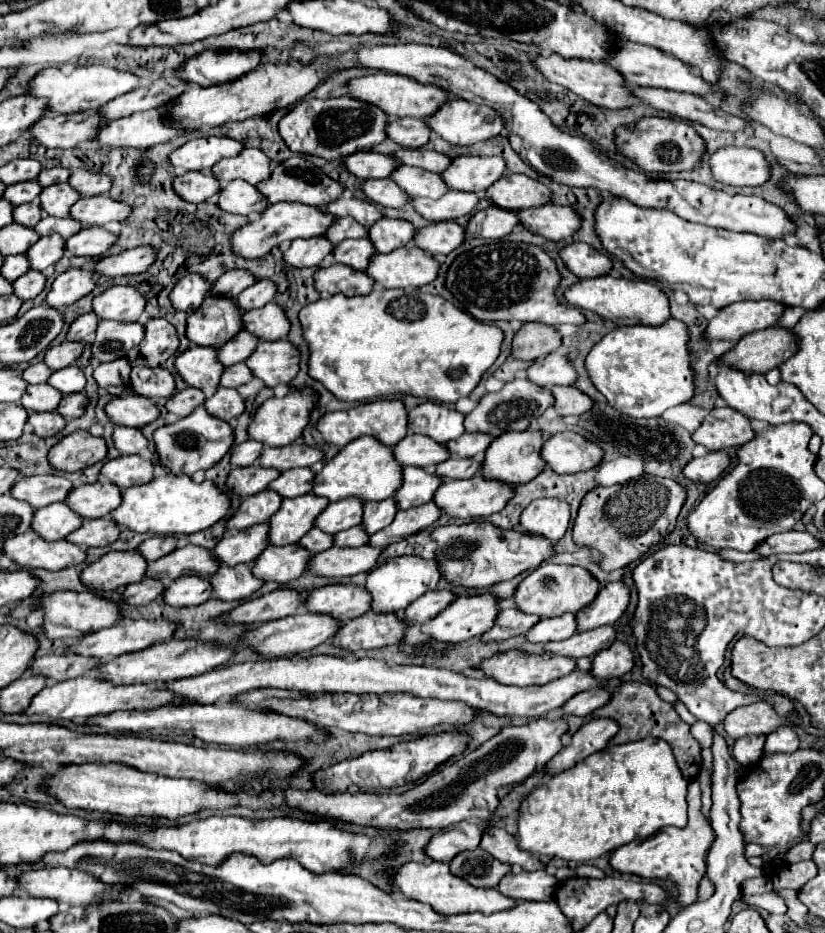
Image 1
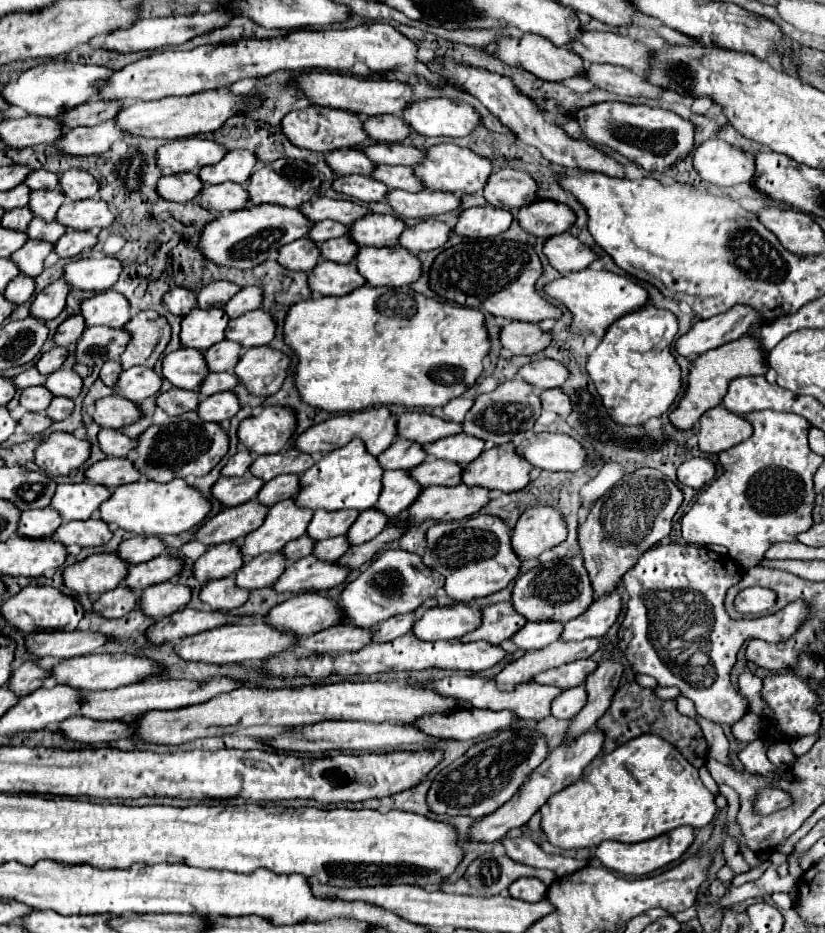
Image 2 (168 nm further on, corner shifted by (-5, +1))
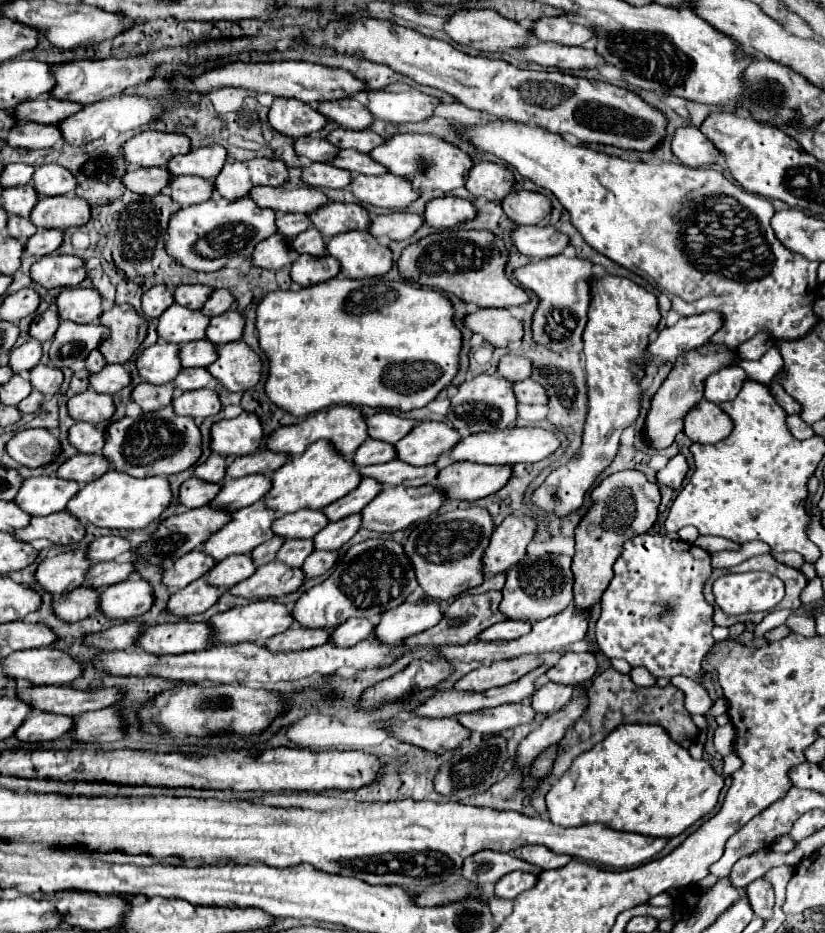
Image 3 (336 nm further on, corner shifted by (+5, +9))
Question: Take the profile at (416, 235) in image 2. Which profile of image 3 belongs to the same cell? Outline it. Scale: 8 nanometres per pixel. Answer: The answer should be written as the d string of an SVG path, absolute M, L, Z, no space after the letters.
M392 211L386 215L374 217L368 225L368 233L374 235L376 239L402 241L402 239L408 239L422 223L424 223L422 215L414 215L408 211Z

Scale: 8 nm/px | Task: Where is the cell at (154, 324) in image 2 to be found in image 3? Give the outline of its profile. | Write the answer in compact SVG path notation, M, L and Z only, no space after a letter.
M114 305L98 321L110 329L110 337L98 347L106 363L130 361L146 337L148 321L132 305Z

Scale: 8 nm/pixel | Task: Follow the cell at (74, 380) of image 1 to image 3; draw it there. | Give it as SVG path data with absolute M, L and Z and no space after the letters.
M36 365L30 369L30 383L42 395L52 397L62 385L62 371L52 369L48 365Z

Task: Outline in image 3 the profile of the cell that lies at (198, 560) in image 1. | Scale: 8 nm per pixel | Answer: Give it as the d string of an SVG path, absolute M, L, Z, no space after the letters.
M108 561L108 563L94 563L84 579L84 585L94 587L94 589L102 589L114 583L120 583L124 579L128 579L128 575L134 571L132 563L116 563L116 561Z

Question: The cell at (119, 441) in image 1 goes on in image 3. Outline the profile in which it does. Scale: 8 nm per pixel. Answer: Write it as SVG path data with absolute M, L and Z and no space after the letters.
M74 423L68 429L68 441L80 453L100 453L104 447L104 433L90 423Z

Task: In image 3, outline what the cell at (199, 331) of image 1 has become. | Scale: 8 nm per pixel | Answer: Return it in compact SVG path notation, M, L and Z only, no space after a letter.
M174 303L160 315L156 331L160 339L168 343L184 345L190 341L204 339L206 327L208 327L208 317L204 313L188 311L186 307Z

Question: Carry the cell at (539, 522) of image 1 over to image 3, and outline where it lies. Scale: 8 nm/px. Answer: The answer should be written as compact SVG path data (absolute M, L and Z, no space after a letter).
M510 515L494 529L490 545L482 555L482 573L494 577L506 573L514 563L526 555L526 545L534 539L536 523L526 515Z

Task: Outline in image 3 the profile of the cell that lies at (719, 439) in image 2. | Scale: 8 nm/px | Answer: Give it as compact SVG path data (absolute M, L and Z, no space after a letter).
M702 399L684 417L684 433L696 443L716 443L732 431L730 417L712 401Z

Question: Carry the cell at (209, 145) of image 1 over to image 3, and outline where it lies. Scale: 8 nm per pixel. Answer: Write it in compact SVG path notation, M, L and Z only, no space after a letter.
M142 131L120 147L124 161L140 167L162 167L174 155L188 151L190 139L186 135L162 131Z

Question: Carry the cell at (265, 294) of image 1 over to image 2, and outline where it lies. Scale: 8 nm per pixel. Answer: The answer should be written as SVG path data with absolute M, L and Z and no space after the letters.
M244 287L224 305L224 311L230 315L230 319L234 319L248 311L258 309L262 305L262 299L264 299L262 287Z

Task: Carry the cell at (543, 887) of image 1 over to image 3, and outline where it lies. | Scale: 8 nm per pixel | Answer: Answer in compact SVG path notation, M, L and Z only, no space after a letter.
M512 871L508 875L504 875L498 883L496 883L496 895L502 899L514 899L520 893L532 889L536 885L538 877L534 873L524 873L524 871Z

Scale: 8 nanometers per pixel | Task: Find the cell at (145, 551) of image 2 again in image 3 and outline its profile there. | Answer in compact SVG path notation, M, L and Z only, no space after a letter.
M98 537L88 545L86 557L92 563L100 563L100 561L112 561L116 559L120 553L128 551L130 543L122 537Z

